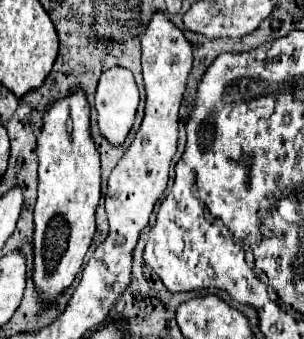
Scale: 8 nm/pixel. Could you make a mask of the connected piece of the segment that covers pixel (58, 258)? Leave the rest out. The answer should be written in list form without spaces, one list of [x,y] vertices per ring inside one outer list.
[[[74,86],[64,98],[52,102],[42,118],[42,130],[36,140],[36,154],[38,154],[38,200],[34,206],[34,284],[44,300],[54,300],[64,288],[68,288],[90,248],[94,238],[94,214],[100,202],[100,184],[102,184],[102,170],[100,170],[100,156],[90,134],[90,106],[86,100],[84,90]]]

